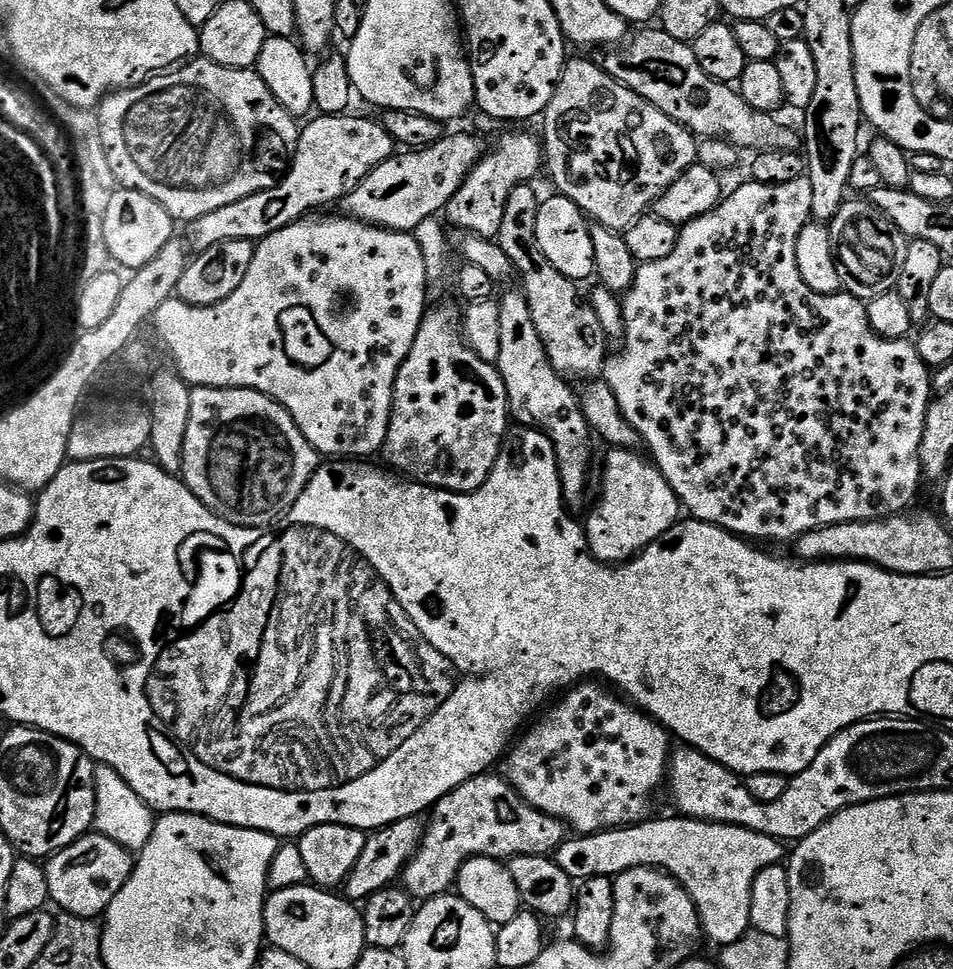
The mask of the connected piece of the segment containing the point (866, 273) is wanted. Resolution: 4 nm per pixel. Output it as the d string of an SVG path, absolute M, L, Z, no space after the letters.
M852 199L842 204L835 220L831 221L830 231L836 258L844 275L843 291L848 291L847 295L857 301L867 302L895 289L902 270L902 258L906 258L908 240L898 226L894 226L894 222L890 222L890 218L886 218L886 214L882 214L882 210L875 208L867 199Z

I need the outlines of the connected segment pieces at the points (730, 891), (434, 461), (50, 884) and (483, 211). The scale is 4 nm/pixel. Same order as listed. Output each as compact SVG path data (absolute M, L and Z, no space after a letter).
M672 814L669 820L649 818L622 828L565 838L556 848L554 859L574 882L599 876L615 878L632 868L653 867L668 873L684 887L686 894L690 894L698 910L703 935L707 939L709 936L716 946L723 946L738 942L738 938L752 928L750 890L754 878L758 878L766 866L781 863L786 856L784 848L785 845L770 834Z
M440 304L437 308L429 307L425 311L424 320L414 338L414 346L410 346L410 354L406 358L406 362L402 362L402 366L398 370L398 378L394 382L390 426L386 430L386 442L382 449L382 456L388 459L389 465L387 464L387 467L395 470L401 477L418 484L428 484L432 488L445 488L447 492L473 492L481 488L486 482L500 449L504 447L504 441L509 435L510 427L508 428L508 424L510 425L508 395L495 363L482 359L468 343L462 331L462 316L459 311L456 313L448 304Z
M99 834L78 838L61 852L55 852L53 856L47 857L44 873L49 901L53 905L56 903L61 913L82 919L103 917L110 902L114 902L114 894L118 894L118 890L126 886L133 863L133 853L118 846L118 842L110 842L110 838Z
M508 132L496 145L489 147L462 182L458 194L450 198L446 209L447 223L461 232L473 232L487 240L496 240L502 230L502 214L506 214L506 198L519 184L535 181L546 161L544 146L528 132Z

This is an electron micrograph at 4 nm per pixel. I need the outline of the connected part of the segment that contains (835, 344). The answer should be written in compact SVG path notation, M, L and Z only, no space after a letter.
M807 175L799 176L794 182L782 182L781 184L747 183L738 185L729 196L727 193L713 212L702 214L698 218L691 220L690 223L683 225L679 229L680 237L674 246L673 252L667 255L666 258L658 258L658 262L646 262L637 267L634 282L622 296L622 307L624 309L622 345L624 344L624 353L621 356L613 355L605 360L602 373L603 383L608 384L614 394L614 398L618 398L618 406L622 410L626 422L630 422L630 426L634 426L634 430L640 436L643 447L646 446L652 451L653 457L651 456L651 459L666 478L666 482L670 482L674 494L680 499L683 511L693 520L716 524L719 528L726 529L727 532L735 532L741 538L751 538L756 542L761 542L760 540L788 540L788 542L794 542L802 534L806 534L810 530L818 530L822 526L845 524L846 522L862 522L863 520L882 520L885 516L895 516L903 513L909 507L907 504L915 498L916 487L919 486L920 482L922 483L920 462L918 460L919 447L922 444L923 427L926 425L928 405L934 396L932 380L928 377L930 369L928 365L922 362L915 343L911 339L886 340L883 336L876 333L870 326L868 310L863 303L849 302L847 299L844 299L844 301L840 300L841 298L818 294L814 290L810 290L810 286L806 286L806 282L798 270L796 243L798 242L798 234L802 234L802 230L813 219L811 214L811 184Z

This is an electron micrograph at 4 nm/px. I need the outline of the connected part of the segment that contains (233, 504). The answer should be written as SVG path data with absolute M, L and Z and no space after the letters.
M193 387L190 394L190 422L186 426L186 446L184 447L184 466L182 479L196 497L201 500L212 512L218 513L231 524L241 524L243 528L257 528L268 526L277 518L283 517L298 502L302 490L308 488L310 478L316 473L322 463L320 453L306 442L302 430L294 422L294 418L276 400L270 399L266 394L255 392L249 388L198 388Z

